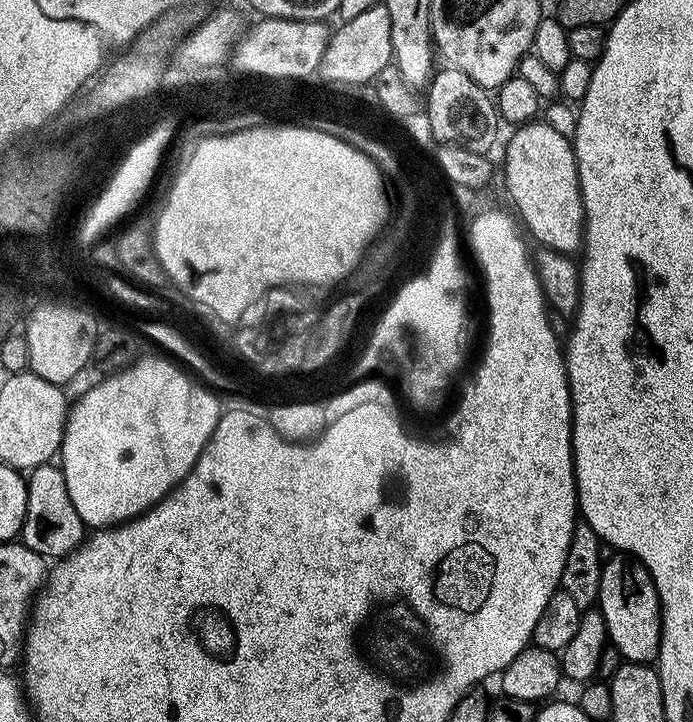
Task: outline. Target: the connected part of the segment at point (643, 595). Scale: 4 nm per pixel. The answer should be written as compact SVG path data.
M616 554L612 561L605 563L600 583L598 609L605 618L608 640L611 647L617 648L625 661L633 664L651 665L660 655L660 637L662 635L662 613L660 595L652 575L644 569L643 564L634 556Z

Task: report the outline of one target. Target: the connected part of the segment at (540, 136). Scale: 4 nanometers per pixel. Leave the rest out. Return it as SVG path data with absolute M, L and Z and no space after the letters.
M543 122L524 123L513 132L504 148L504 184L515 215L541 249L579 253L584 242L584 203L573 141Z

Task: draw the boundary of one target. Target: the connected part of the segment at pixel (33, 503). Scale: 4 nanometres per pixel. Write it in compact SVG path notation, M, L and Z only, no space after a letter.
M49 462L31 469L27 473L29 498L26 502L25 522L19 539L30 550L45 558L63 558L69 556L74 549L80 547L86 539L86 525L74 510L74 502L70 502L70 494L66 490L64 469Z

